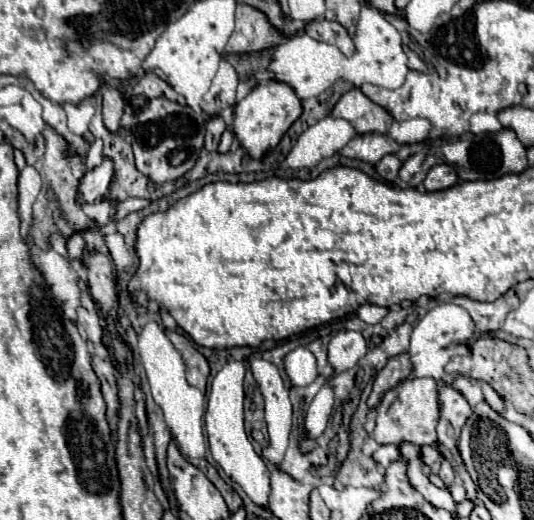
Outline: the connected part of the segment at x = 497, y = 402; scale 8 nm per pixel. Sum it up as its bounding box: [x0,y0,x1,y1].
[482,382,504,413]

